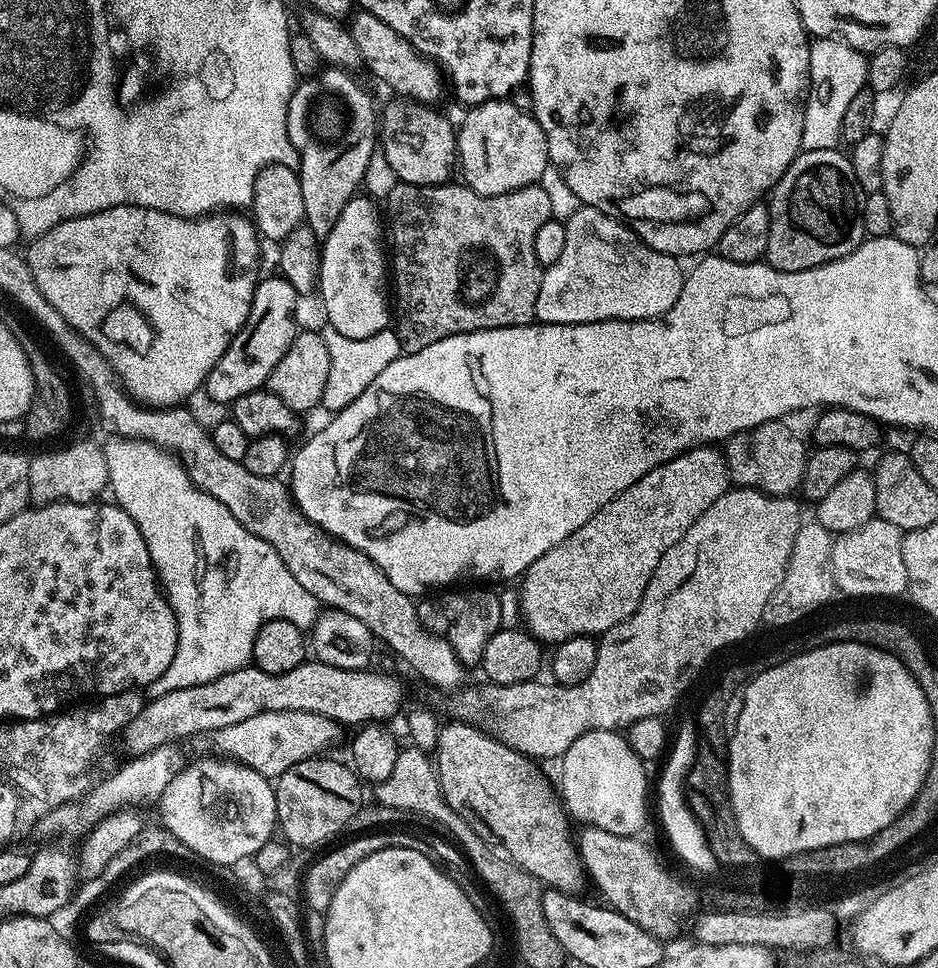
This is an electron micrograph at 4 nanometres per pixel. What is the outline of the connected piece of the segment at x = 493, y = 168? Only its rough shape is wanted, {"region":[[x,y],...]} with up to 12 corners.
{"region":[[511,99],[467,109],[463,183],[483,196],[539,181],[548,139]]}

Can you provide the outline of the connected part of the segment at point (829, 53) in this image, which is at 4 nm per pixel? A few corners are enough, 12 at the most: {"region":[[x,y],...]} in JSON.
{"region":[[811,41],[803,151],[841,143],[869,57]]}

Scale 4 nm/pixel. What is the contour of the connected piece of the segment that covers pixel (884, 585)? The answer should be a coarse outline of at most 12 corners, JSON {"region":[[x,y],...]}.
{"region":[[879,518],[832,542],[832,579],[848,596],[899,597],[901,528]]}

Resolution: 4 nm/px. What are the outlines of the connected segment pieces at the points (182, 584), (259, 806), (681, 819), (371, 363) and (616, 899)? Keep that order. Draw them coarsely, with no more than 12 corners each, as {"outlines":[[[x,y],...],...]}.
{"outlines":[[[102,447],[176,615],[149,697],[249,667],[322,605],[167,448]],[[185,763],[159,818],[193,857],[236,866],[277,831],[273,781]],[[692,720],[675,733],[658,786],[666,836],[712,876],[717,857],[684,794],[697,752]],[[328,326],[330,378],[320,404],[350,406],[402,355],[392,330],[346,338]],[[590,827],[578,840],[605,901],[674,939],[695,894],[643,839]]]}

